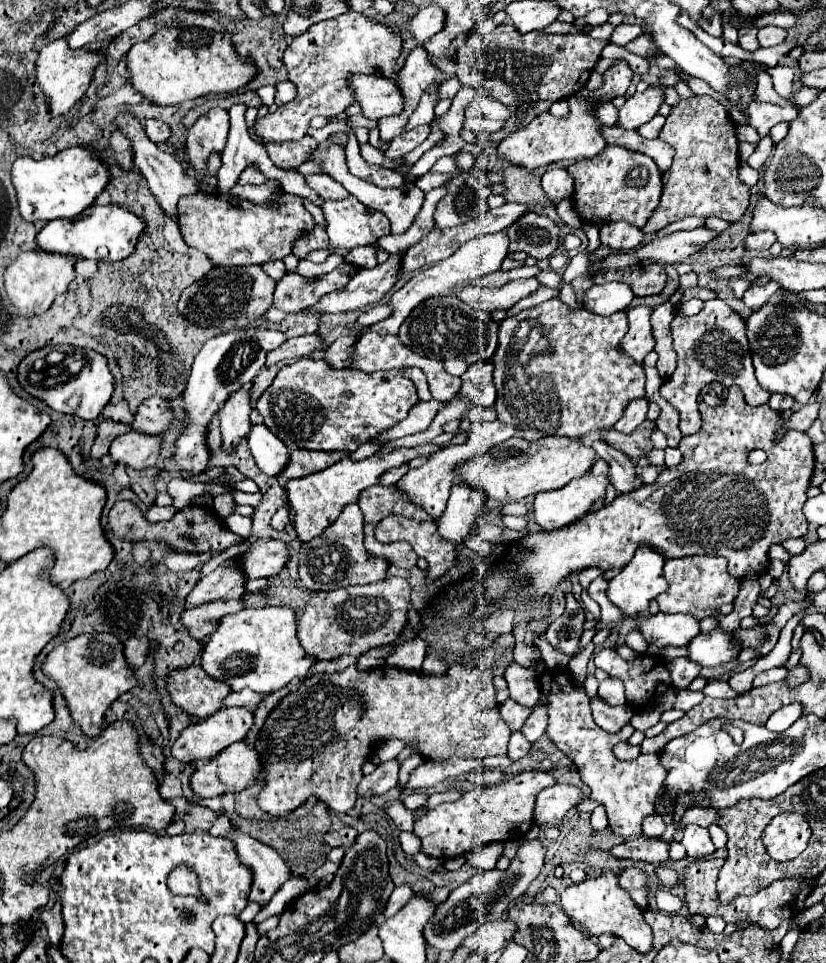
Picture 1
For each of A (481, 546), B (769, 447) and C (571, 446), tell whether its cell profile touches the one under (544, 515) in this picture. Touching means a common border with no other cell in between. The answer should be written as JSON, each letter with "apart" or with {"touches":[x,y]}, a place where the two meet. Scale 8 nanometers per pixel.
{"A":"apart","B":{"touches":[574,521]},"C":{"touches":[563,486]}}

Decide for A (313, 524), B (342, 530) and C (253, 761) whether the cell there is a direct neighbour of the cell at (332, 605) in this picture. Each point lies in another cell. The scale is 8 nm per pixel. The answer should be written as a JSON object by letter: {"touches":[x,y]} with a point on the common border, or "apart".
{"A":"apart","B":{"touches":[348,585]},"C":"apart"}

